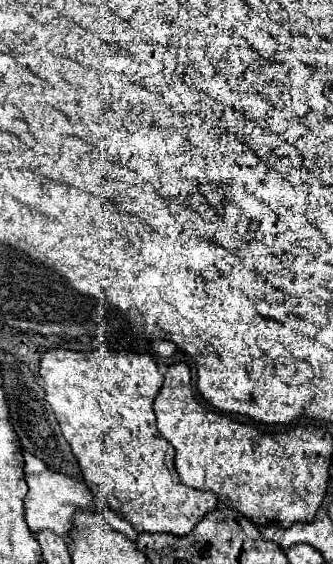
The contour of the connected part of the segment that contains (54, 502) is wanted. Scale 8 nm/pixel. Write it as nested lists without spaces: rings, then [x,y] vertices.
[[[46,470],[42,474],[26,476],[26,482],[28,482],[30,490],[24,498],[24,506],[26,506],[26,522],[32,532],[52,530],[58,536],[70,540],[70,534],[74,530],[74,514],[76,512],[96,512],[98,514],[96,494],[90,490],[88,484],[80,482],[74,476],[64,476],[64,474]]]

